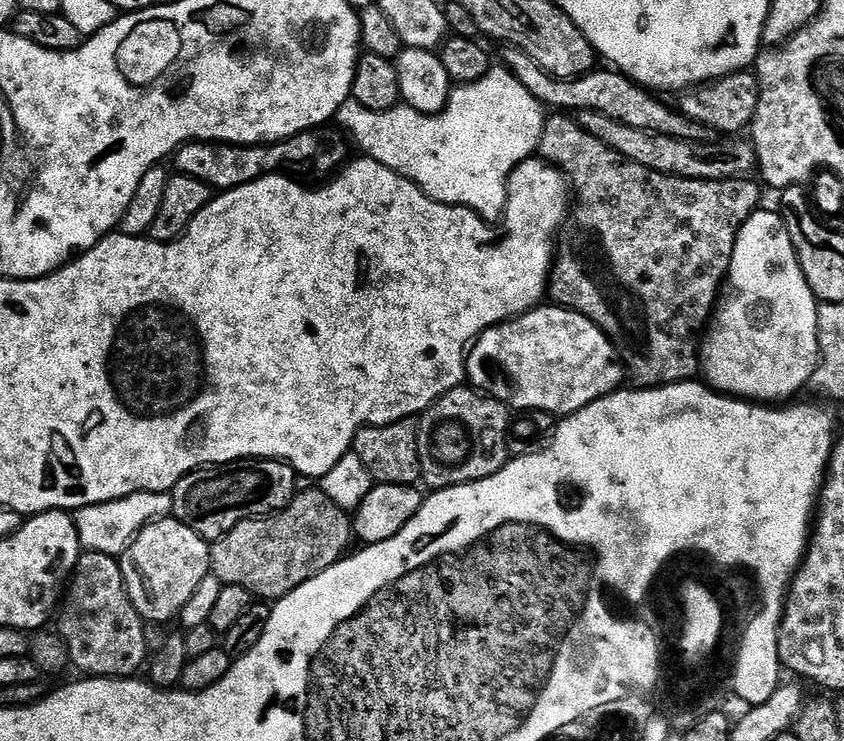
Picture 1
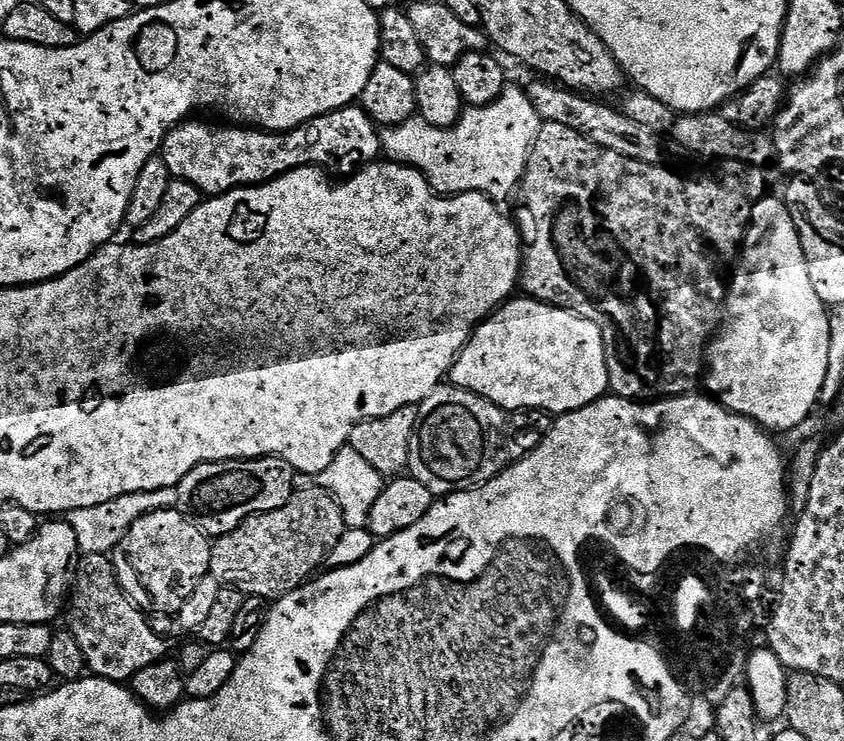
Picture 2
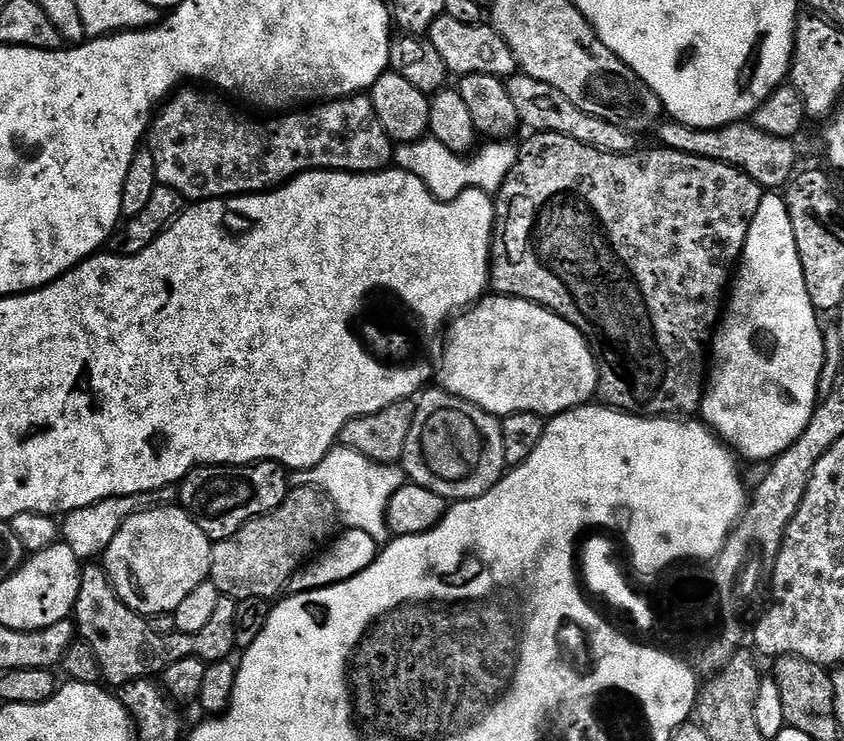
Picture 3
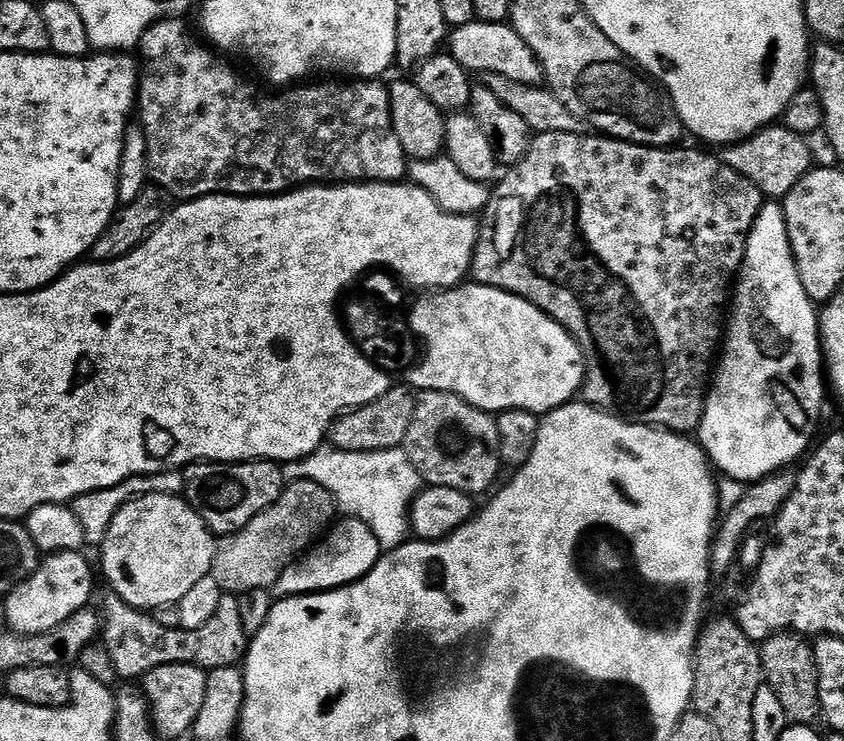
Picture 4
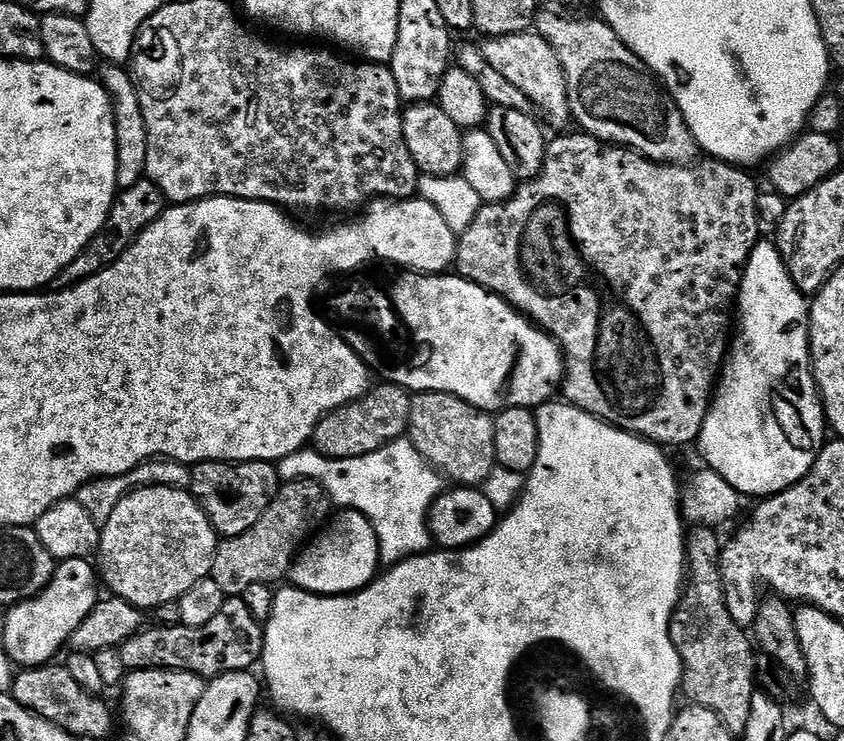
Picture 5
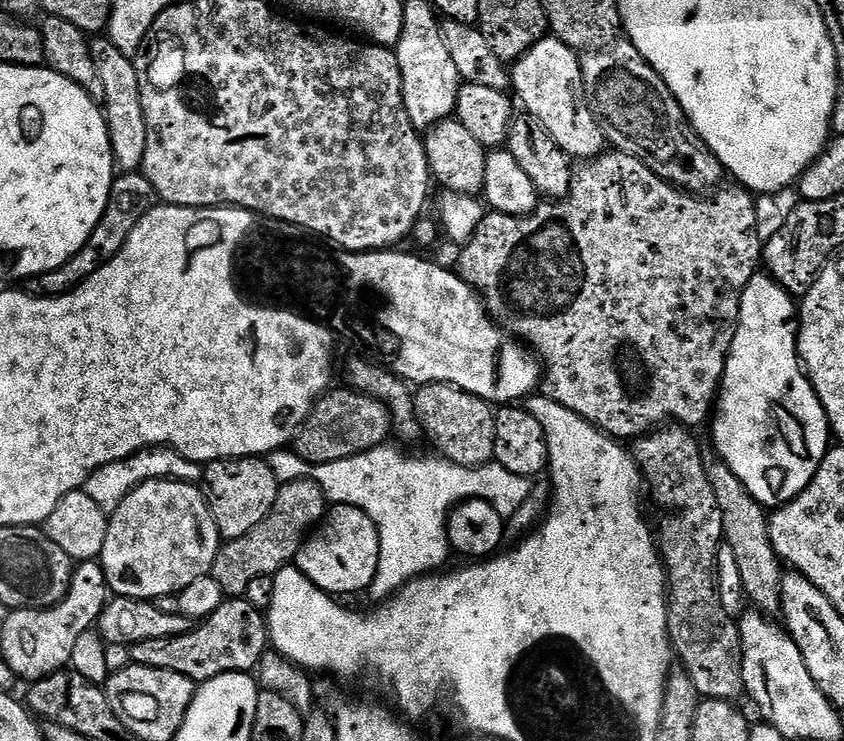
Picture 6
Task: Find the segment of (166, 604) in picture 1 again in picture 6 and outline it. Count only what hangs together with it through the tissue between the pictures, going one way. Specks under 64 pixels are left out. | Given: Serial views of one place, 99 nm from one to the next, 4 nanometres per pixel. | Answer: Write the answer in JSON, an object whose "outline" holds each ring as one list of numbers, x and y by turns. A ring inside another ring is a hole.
{"outline":[[147,480,139,484,108,518,106,542,98,562,104,567,106,582,115,595,139,600,163,601,163,596,175,597,190,582,209,575,214,558,220,552,222,537,208,509,203,491,186,480]]}

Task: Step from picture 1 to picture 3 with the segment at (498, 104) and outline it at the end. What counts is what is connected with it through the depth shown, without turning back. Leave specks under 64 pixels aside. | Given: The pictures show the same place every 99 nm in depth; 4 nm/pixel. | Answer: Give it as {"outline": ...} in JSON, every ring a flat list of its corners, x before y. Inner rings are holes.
{"outline":[[421,138,410,144,400,144,394,152,394,164,403,172,417,176,439,200,458,198,468,188,480,188,483,192,496,194,507,180,510,170,516,165,518,155,515,143,504,143,508,142,488,142,485,148,477,147,468,154,473,156,468,156,461,154,457,149,442,146,442,142,437,140]]}

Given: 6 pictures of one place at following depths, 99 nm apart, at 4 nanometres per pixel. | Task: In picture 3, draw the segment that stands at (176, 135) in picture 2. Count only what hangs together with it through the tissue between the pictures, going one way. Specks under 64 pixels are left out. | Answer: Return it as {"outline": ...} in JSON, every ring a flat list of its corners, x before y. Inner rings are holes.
{"outline":[[195,87,177,91,155,113,146,133,146,148,154,158,156,183,178,190,185,201,259,194,287,184,302,172,378,172,393,163,394,142,386,134,382,122,378,122,371,95,357,94,320,102,303,110,264,118,268,120,239,120,222,101,192,88]]}

